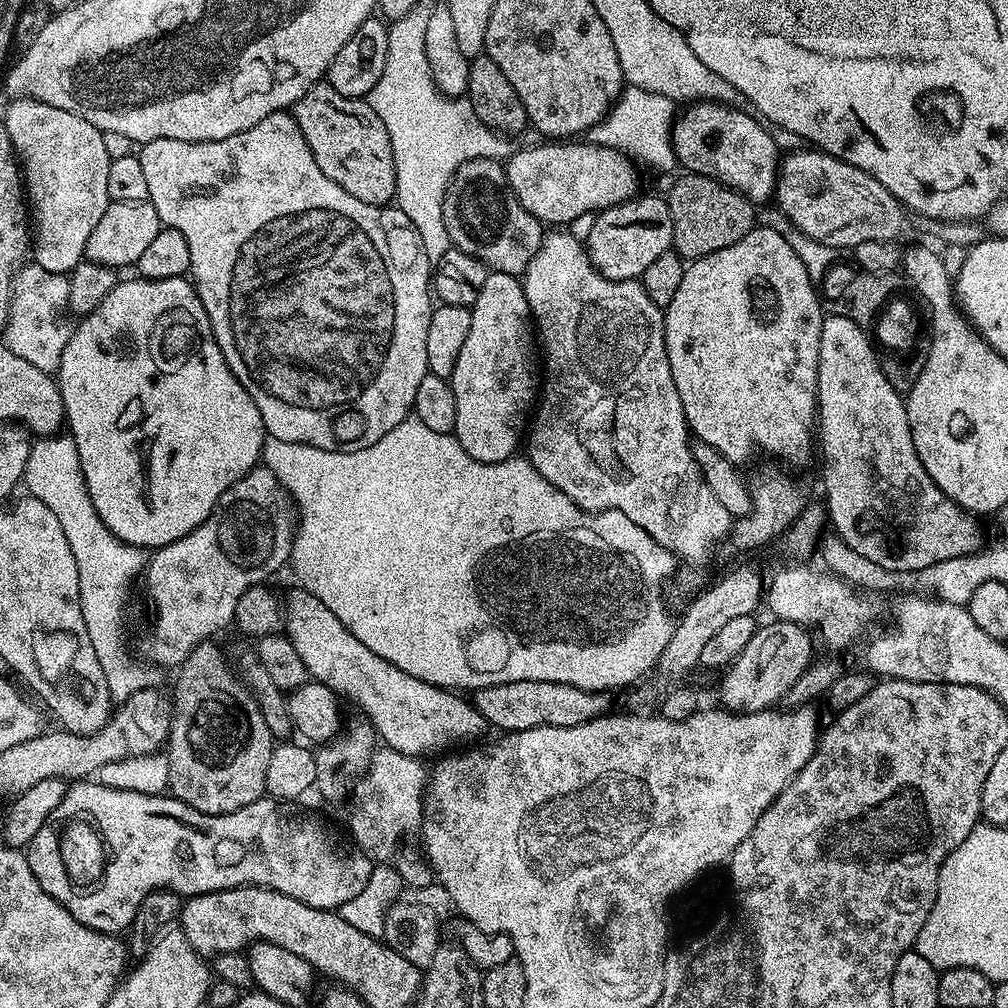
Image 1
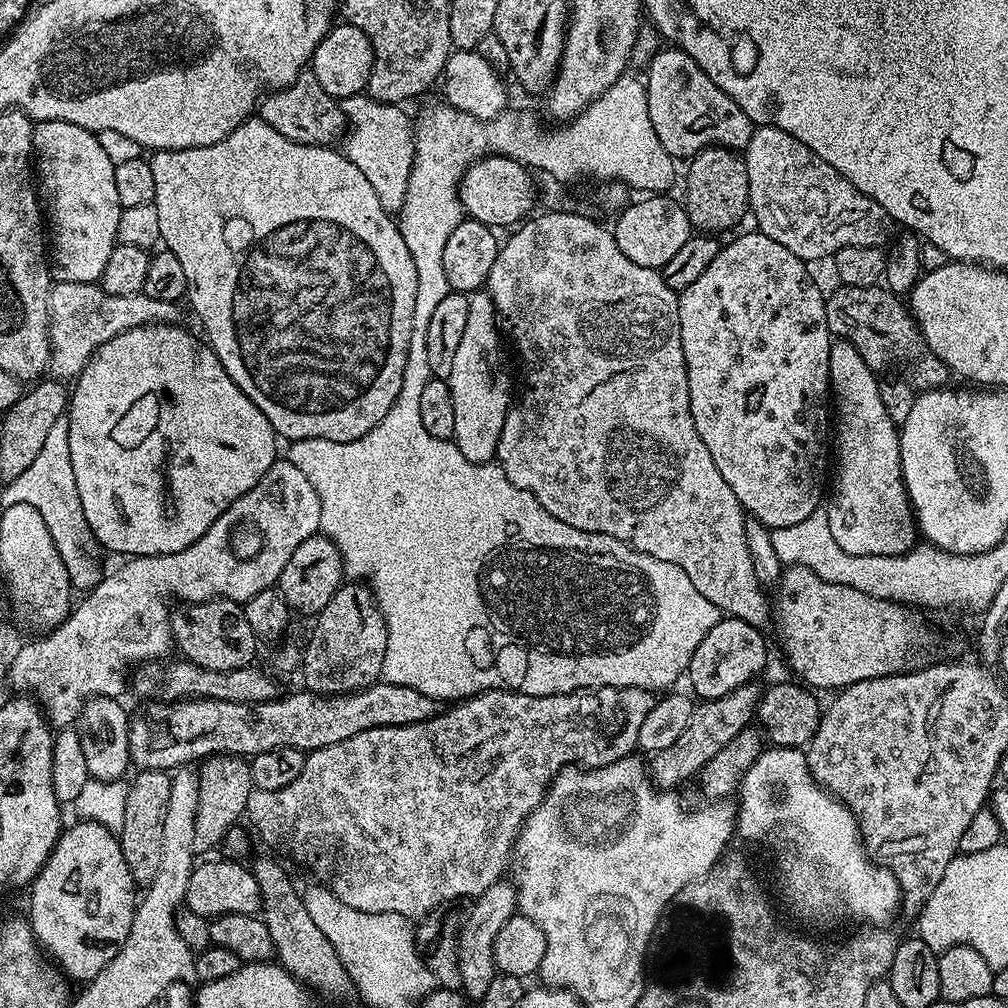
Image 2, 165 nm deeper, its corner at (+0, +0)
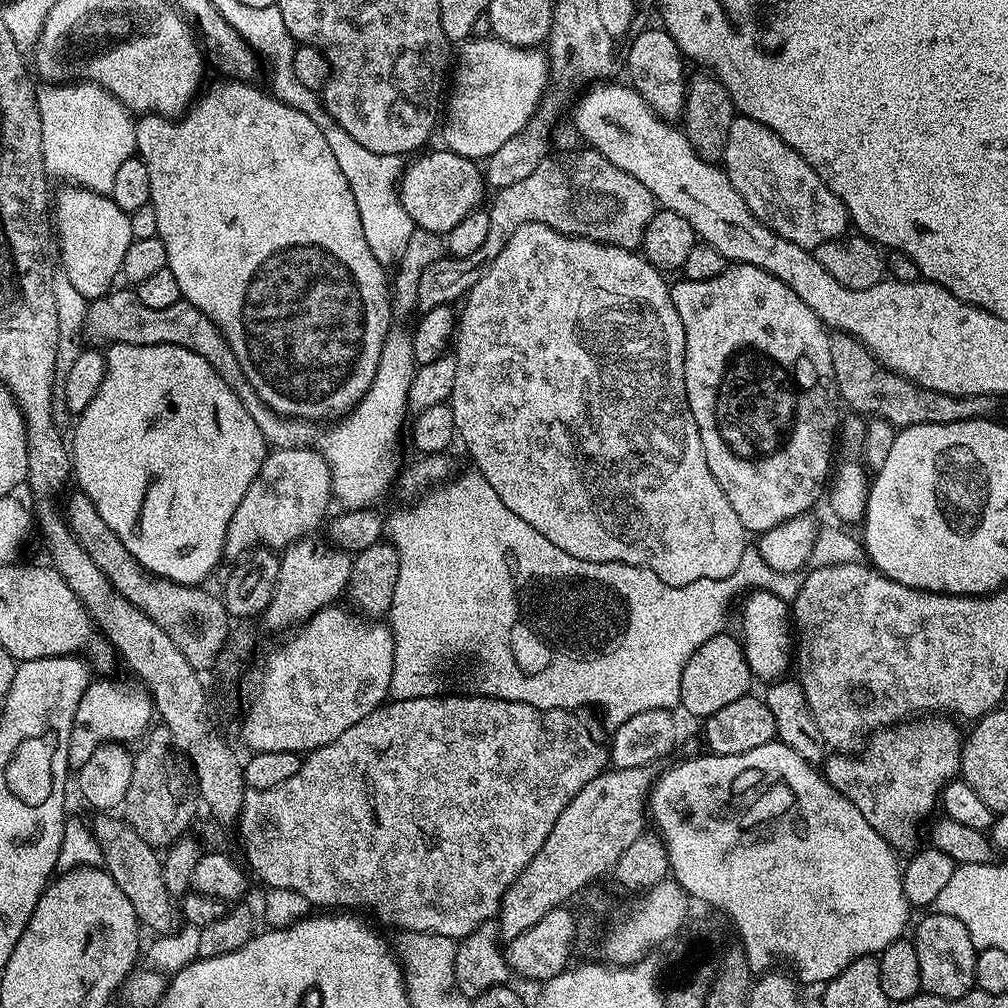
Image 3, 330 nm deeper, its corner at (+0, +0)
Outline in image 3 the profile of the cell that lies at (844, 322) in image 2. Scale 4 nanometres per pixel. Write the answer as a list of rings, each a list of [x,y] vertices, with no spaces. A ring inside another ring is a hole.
[[[833,331],[830,335],[830,362],[834,362],[834,379],[839,399],[852,407],[853,413],[864,418],[882,417],[896,429],[909,428],[919,424],[949,424],[959,420],[984,418],[994,404],[990,396],[951,396],[934,390],[926,390],[891,372],[873,356],[872,351],[849,332]]]

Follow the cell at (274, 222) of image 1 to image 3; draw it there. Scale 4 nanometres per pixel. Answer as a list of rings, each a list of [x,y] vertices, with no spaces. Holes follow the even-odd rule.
[[[235,78],[224,83],[228,84],[205,87],[199,99],[179,118],[144,114],[136,120],[136,151],[140,160],[146,162],[146,171],[150,173],[151,204],[158,214],[156,234],[166,246],[168,268],[178,282],[181,297],[209,316],[226,342],[230,342],[230,350],[234,350],[234,358],[238,358],[242,374],[246,374],[250,386],[254,386],[258,398],[262,398],[270,410],[280,416],[317,422],[323,422],[327,416],[343,417],[355,408],[366,390],[370,390],[378,370],[378,358],[382,358],[384,340],[393,327],[394,300],[390,295],[389,273],[387,276],[385,265],[370,254],[350,182],[346,182],[346,174],[342,174],[320,127],[306,118],[302,110],[286,106],[263,87],[255,88],[255,83]]]

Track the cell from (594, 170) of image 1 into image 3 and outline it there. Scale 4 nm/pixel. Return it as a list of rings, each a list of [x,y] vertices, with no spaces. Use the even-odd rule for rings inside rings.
[[[447,150],[428,152],[415,157],[416,164],[409,163],[398,184],[400,201],[406,206],[406,214],[417,228],[437,234],[447,234],[469,214],[477,211],[484,200],[486,185],[481,165],[475,160],[459,156]]]

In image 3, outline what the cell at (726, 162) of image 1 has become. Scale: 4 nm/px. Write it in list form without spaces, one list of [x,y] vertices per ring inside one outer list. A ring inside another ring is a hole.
[[[645,27],[640,31],[626,49],[626,72],[631,87],[636,89],[645,102],[653,108],[663,120],[669,122],[683,117],[684,93],[686,91],[686,75],[684,76],[685,57],[680,47],[670,38],[663,27]],[[632,79],[632,80],[631,80]],[[676,116],[676,117],[675,117]]]

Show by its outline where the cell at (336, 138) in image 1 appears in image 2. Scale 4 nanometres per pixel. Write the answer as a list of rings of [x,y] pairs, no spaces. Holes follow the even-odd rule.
[[[311,70],[300,72],[293,84],[269,91],[258,105],[258,116],[274,126],[278,134],[299,144],[331,145],[332,139],[339,134],[340,127],[342,132],[346,124],[346,117],[339,103],[325,94],[322,86],[318,86],[318,78],[314,78]]]

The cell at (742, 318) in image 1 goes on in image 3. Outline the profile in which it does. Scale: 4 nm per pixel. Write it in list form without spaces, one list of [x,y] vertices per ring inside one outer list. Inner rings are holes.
[[[729,263],[722,274],[718,274],[718,278],[710,278],[709,280],[685,280],[677,279],[677,284],[671,285],[672,301],[678,310],[678,318],[682,318],[682,326],[684,327],[684,381],[686,382],[686,398],[690,402],[690,410],[694,414],[694,422],[698,422],[698,434],[702,438],[702,450],[706,450],[706,466],[710,466],[710,474],[714,474],[714,478],[718,482],[718,486],[722,486],[722,494],[726,494],[726,498],[730,498],[730,506],[734,506],[734,514],[738,514],[738,518],[742,518],[742,526],[749,533],[761,534],[770,530],[779,523],[786,522],[787,519],[794,518],[796,515],[802,515],[812,510],[816,504],[816,499],[823,497],[826,492],[826,485],[830,480],[830,469],[833,467],[832,460],[832,443],[837,443],[838,429],[842,424],[842,415],[840,416],[841,401],[838,399],[836,390],[836,379],[834,379],[834,362],[830,362],[830,332],[824,323],[818,318],[818,314],[814,314],[814,310],[810,310],[810,306],[806,306],[806,302],[802,302],[802,298],[798,298],[798,294],[794,294],[794,290],[790,290],[790,286],[786,286],[786,282],[782,282],[778,278],[774,278],[774,274],[770,274],[766,270],[762,270],[753,264]]]

